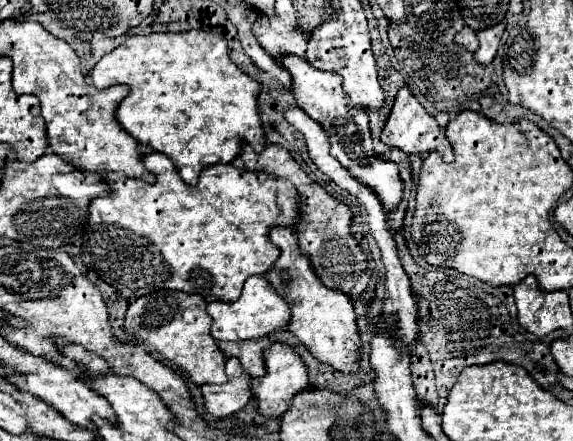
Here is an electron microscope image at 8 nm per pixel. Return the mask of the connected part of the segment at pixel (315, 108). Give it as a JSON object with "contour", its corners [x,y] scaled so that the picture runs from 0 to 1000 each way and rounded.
{"contour":[[[503,125],[496,134],[496,152],[510,170],[510,206],[513,206],[517,234],[545,270],[562,279],[562,288],[569,283],[569,302],[572,302],[572,315],[576,315],[576,351],[586,356],[593,365],[593,374],[618,406],[642,420],[660,442],[674,483],[684,483],[698,465],[702,438],[705,438],[705,415],[698,406],[695,379],[691,379],[688,365],[667,361],[653,347],[646,288],[642,288],[642,261],[639,261],[635,247],[621,247],[621,243],[607,238],[607,220],[597,202],[593,170],[548,156],[538,138],[510,129],[510,125]]]}

